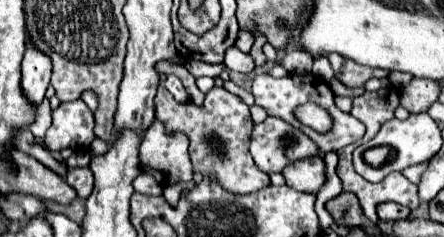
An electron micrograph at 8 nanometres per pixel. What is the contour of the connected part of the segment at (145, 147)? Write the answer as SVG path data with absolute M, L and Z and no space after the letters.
M154 120L140 144L142 170L166 186L192 180L192 162L188 156L188 138L182 132L168 134L160 120Z

